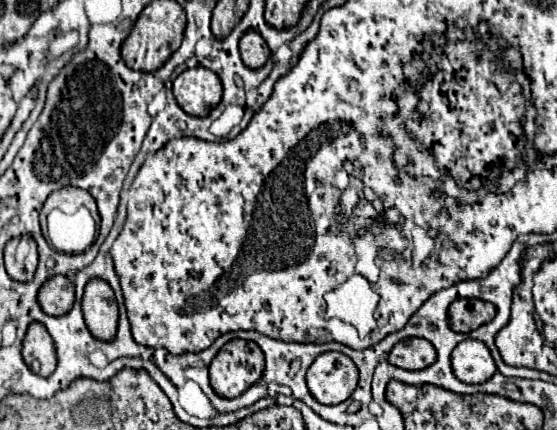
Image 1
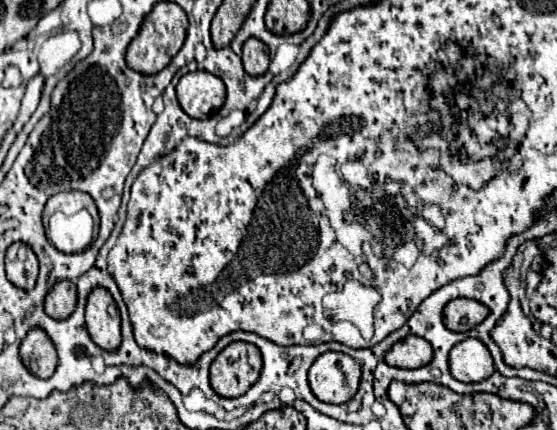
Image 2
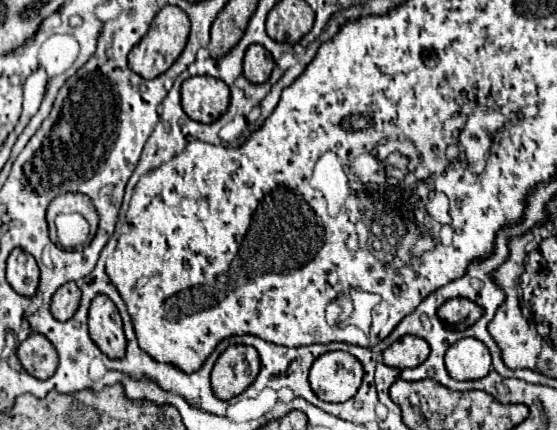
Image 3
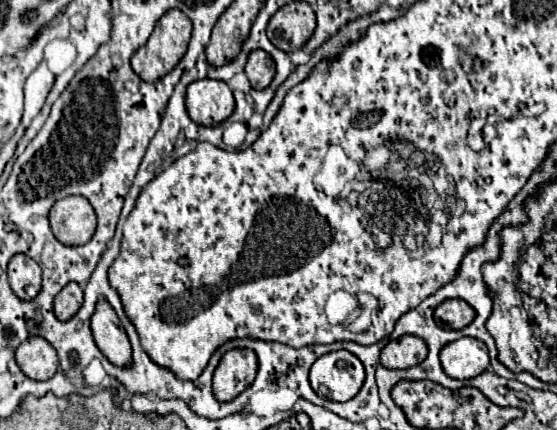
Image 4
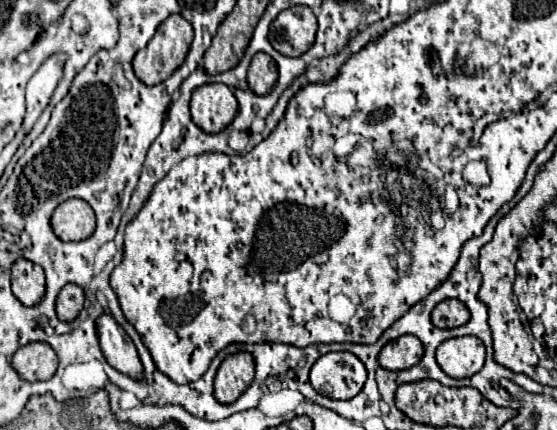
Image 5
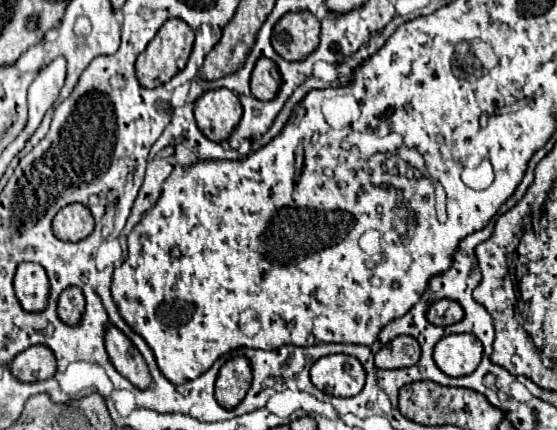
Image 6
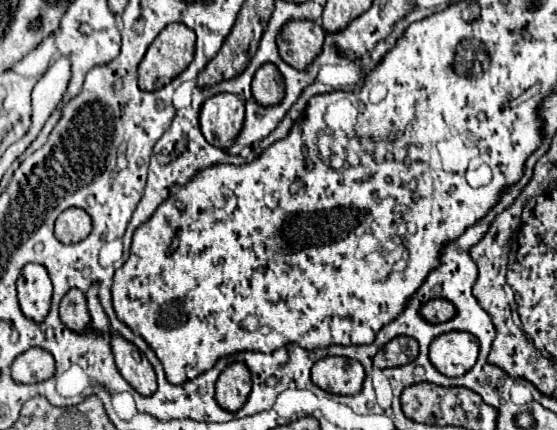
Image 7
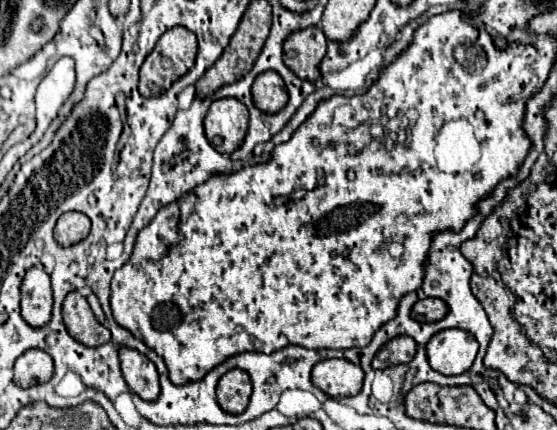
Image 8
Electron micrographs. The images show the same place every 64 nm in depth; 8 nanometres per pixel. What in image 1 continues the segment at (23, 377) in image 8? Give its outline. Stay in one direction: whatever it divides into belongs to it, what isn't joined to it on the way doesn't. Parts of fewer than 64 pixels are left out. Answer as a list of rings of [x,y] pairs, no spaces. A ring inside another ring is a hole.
[[[30,324],[22,342],[22,358],[40,376],[50,376],[56,370],[56,348],[42,324]]]

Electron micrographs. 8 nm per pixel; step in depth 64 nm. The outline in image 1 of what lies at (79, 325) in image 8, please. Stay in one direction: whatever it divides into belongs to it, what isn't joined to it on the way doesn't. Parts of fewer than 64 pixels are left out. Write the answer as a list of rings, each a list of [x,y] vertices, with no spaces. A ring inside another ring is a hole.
[[[54,276],[40,288],[38,300],[46,314],[64,316],[74,304],[74,286],[66,276]]]

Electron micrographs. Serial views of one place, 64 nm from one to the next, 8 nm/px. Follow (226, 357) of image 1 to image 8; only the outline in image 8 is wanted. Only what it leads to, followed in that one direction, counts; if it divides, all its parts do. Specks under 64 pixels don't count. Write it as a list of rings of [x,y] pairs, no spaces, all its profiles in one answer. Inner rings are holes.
[[[230,370],[218,382],[218,404],[228,414],[242,414],[252,394],[250,376],[244,370]]]

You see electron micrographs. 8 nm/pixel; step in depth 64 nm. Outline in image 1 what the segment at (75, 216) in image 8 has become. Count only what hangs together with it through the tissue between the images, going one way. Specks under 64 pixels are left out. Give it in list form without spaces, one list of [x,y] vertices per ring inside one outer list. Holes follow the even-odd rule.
[[[70,186],[70,188],[62,188],[62,190],[52,192],[48,196],[48,200],[44,202],[44,208],[40,212],[40,224],[42,224],[42,228],[46,228],[46,214],[50,210],[58,208],[58,210],[70,214],[70,212],[76,212],[80,206],[86,206],[92,212],[94,220],[100,222],[100,216],[98,216],[98,210],[96,210],[96,202],[94,202],[94,198],[86,190]]]

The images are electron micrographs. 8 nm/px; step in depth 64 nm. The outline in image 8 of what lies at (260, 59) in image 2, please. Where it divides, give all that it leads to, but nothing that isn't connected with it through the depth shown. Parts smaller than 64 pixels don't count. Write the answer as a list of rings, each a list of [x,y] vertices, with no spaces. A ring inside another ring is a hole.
[[[276,72],[260,74],[252,84],[254,106],[266,114],[276,114],[288,104],[288,90]]]

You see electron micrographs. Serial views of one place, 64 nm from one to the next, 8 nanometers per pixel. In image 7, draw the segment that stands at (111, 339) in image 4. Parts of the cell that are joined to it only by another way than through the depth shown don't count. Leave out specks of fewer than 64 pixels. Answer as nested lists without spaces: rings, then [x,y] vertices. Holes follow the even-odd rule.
[[[112,336],[112,352],[116,366],[124,380],[142,396],[152,396],[158,388],[156,384],[156,372],[148,358],[138,352],[134,344],[128,344],[120,336]]]

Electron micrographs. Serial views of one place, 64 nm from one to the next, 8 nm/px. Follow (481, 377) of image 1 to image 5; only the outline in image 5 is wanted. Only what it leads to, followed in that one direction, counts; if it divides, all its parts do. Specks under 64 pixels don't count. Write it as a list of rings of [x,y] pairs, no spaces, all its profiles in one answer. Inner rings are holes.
[[[458,336],[444,340],[436,350],[438,366],[450,378],[468,378],[484,364],[484,344],[476,336]]]

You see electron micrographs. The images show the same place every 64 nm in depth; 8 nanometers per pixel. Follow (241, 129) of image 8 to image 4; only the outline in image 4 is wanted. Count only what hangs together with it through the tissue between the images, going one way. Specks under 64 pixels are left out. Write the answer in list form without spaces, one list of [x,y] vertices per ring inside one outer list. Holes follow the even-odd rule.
[[[198,80],[186,90],[186,108],[190,118],[200,124],[214,128],[228,120],[234,112],[234,96],[226,82],[220,80]]]

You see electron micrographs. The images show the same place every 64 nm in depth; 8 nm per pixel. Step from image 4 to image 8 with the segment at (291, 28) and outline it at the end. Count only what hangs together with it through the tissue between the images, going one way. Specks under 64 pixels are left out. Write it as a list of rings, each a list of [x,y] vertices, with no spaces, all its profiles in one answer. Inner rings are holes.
[[[312,26],[294,32],[284,42],[284,64],[302,80],[316,82],[320,78],[320,62],[326,56],[326,36],[320,28]]]

